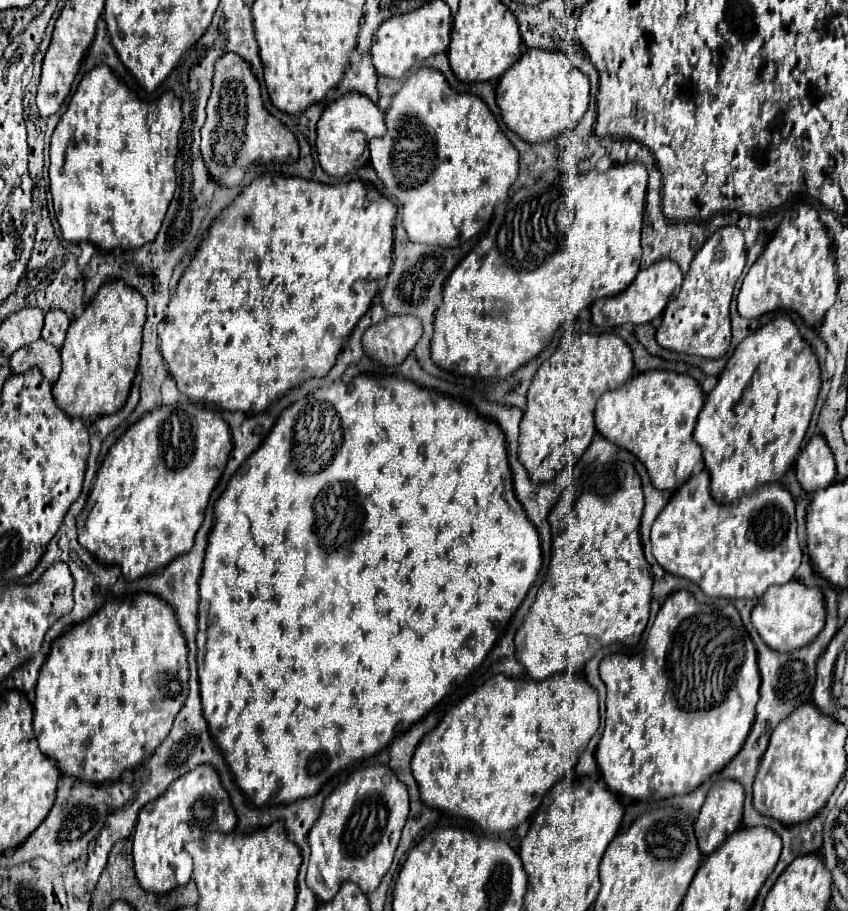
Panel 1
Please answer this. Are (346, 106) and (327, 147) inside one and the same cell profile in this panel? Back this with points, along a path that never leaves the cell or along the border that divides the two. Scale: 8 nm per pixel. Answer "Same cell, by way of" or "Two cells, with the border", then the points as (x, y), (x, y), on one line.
Same cell, by way of (323, 133)

